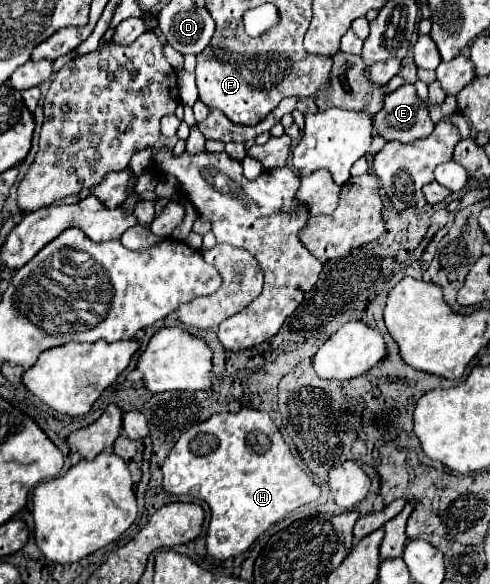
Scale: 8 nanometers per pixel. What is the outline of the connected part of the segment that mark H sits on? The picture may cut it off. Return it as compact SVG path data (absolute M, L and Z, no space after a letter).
M243 408L237 414L213 414L209 420L189 428L163 462L163 490L167 494L185 494L209 504L211 520L205 536L207 554L215 560L227 560L243 554L271 524L285 518L299 506L315 502L321 494L319 486L297 466L289 446L283 442L281 432L269 414Z

